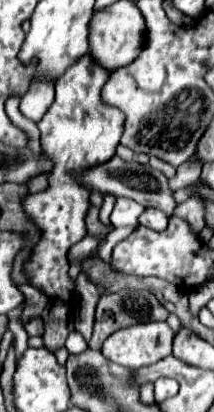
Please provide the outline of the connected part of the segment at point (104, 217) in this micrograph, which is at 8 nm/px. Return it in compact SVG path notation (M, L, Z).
M107 193L100 208L99 218L104 225L109 227L109 229L112 228L111 223L109 222L109 216L113 209L113 205L115 205L115 195L113 195L113 193Z

